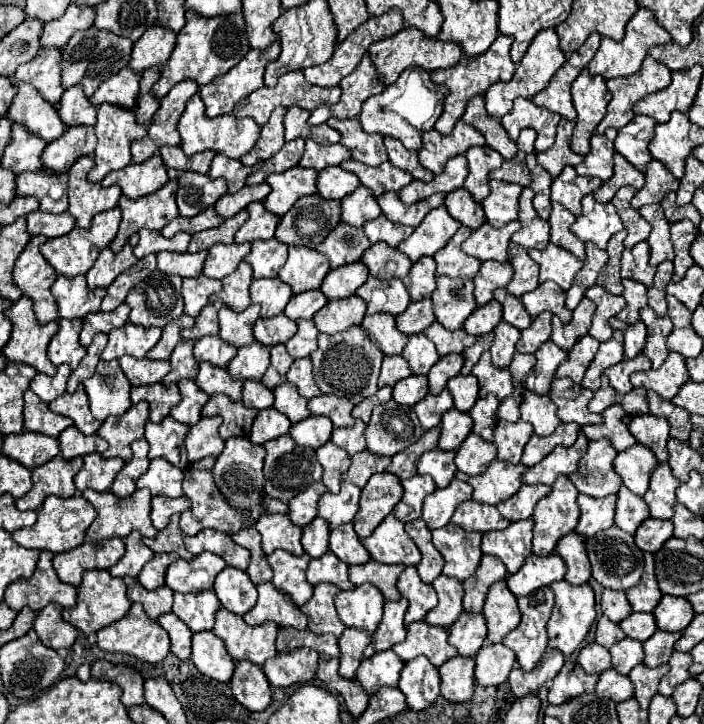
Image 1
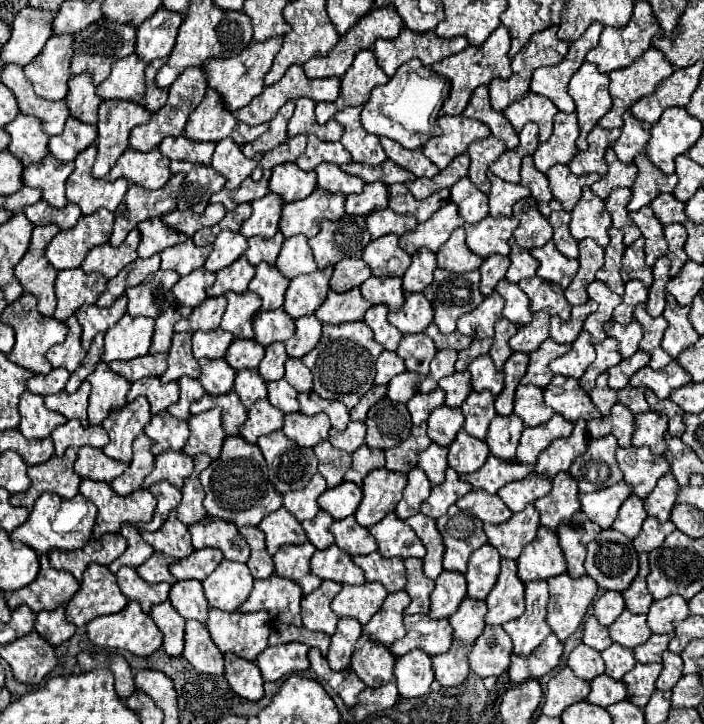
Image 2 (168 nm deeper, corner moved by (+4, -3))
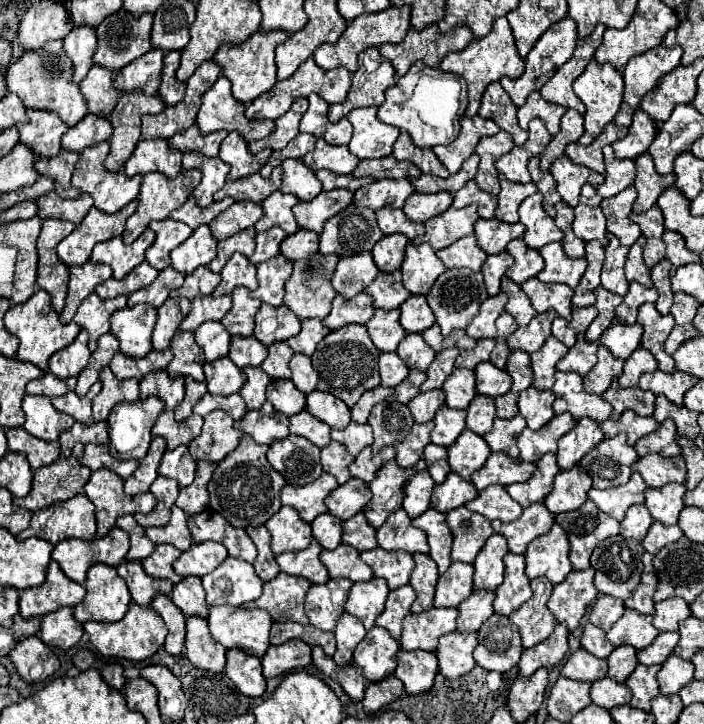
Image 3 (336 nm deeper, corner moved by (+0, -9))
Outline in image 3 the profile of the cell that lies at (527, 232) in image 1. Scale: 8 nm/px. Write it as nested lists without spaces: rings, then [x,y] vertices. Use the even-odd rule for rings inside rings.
[[[535,193],[531,197],[527,197],[521,207],[519,207],[519,215],[521,215],[521,223],[527,227],[523,233],[523,241],[527,243],[527,247],[531,249],[541,249],[547,243],[553,241],[561,241],[561,231],[555,225],[555,221],[545,213],[543,209],[543,195]]]

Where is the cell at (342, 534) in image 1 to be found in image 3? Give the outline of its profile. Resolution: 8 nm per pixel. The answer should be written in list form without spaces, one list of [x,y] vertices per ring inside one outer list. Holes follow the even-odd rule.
[[[357,513],[355,517],[343,521],[343,537],[341,537],[341,541],[345,545],[355,547],[359,553],[371,551],[377,545],[375,529],[371,529],[371,525],[367,523],[363,513]]]

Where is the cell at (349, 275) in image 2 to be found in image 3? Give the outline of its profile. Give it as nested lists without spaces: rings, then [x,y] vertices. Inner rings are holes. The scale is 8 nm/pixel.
[[[371,253],[343,257],[333,273],[333,287],[345,299],[353,299],[357,293],[361,293],[367,285],[373,283],[377,273],[379,269]]]

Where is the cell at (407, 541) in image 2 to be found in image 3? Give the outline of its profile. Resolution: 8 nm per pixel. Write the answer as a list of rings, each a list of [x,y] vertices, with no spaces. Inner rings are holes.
[[[403,509],[395,511],[379,529],[377,529],[379,547],[385,551],[407,551],[407,553],[429,553],[427,537],[421,529],[411,525],[411,519]]]

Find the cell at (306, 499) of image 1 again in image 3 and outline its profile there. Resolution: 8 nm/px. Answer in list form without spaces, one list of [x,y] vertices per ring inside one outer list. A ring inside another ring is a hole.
[[[323,473],[317,481],[303,485],[303,487],[293,487],[285,485],[281,491],[281,503],[295,507],[299,511],[299,517],[305,523],[311,523],[317,515],[325,513],[325,497],[337,489],[337,481],[333,475]]]

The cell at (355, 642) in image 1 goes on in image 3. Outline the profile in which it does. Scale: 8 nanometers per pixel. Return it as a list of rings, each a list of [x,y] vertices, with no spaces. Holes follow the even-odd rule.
[[[343,613],[337,621],[335,637],[337,637],[337,651],[333,655],[333,661],[337,665],[349,665],[353,661],[353,651],[357,643],[365,637],[365,627],[357,617]]]

